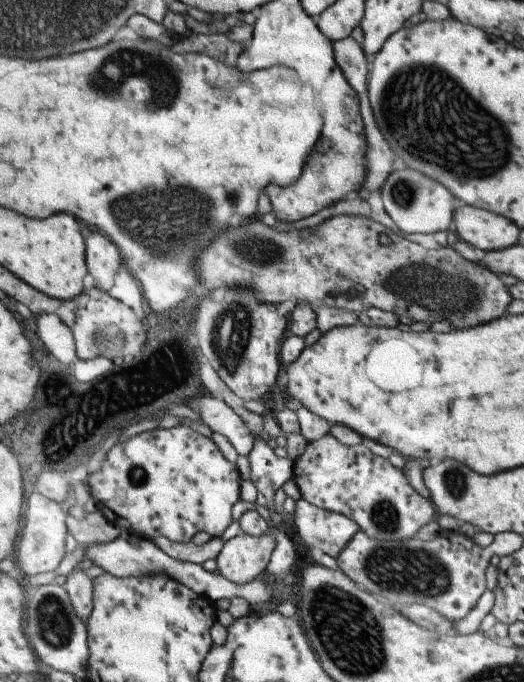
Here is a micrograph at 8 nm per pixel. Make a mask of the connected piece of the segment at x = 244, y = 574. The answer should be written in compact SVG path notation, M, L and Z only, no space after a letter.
M241 531L224 543L216 558L217 566L231 582L249 584L257 580L269 566L275 544L277 542L270 531L263 536L253 536Z

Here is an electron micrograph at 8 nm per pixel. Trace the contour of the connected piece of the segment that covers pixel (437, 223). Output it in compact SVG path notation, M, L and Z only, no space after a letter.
M417 170L393 171L384 182L383 202L391 219L394 220L399 230L413 234L421 232L433 234L434 232L449 231L454 229L455 195L442 182L437 182Z

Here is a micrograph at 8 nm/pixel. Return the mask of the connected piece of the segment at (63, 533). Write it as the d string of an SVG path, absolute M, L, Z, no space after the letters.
M38 492L30 493L23 534L13 555L15 560L19 560L19 564L21 564L21 568L19 568L21 572L29 576L57 570L57 566L67 556L68 516L66 505L57 503Z

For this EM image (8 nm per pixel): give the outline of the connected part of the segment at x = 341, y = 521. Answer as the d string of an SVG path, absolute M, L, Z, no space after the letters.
M301 498L297 502L297 508L294 512L294 524L298 530L299 536L303 542L311 548L319 548L323 553L337 559L346 549L350 540L360 531L360 526L355 519L347 518L346 514L339 514L324 508L319 508L307 500Z

